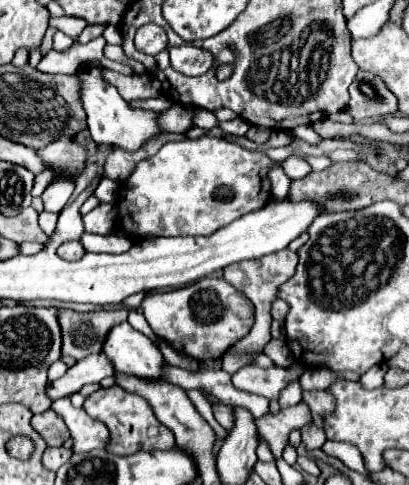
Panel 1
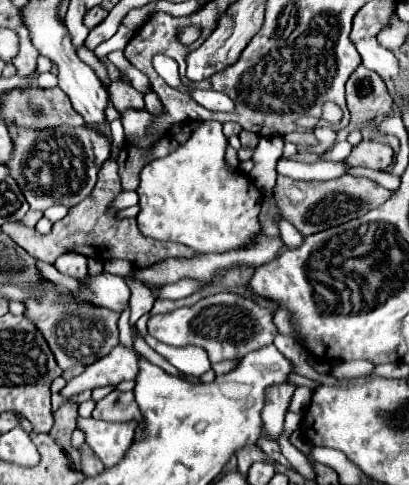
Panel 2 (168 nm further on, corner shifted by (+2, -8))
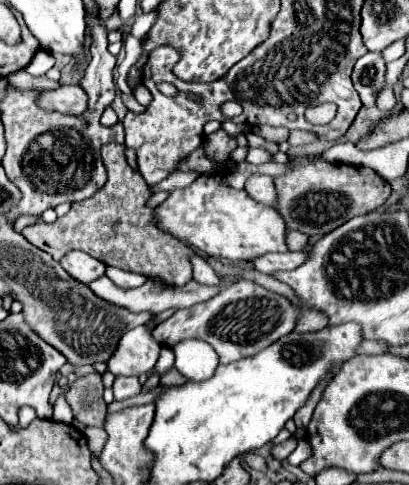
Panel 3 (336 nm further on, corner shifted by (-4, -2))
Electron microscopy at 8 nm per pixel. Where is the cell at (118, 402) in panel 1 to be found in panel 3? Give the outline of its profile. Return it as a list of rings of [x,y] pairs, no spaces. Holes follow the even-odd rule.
[[[118,376],[114,382],[116,400],[126,400],[130,396],[138,396],[142,392],[142,384],[136,376]]]

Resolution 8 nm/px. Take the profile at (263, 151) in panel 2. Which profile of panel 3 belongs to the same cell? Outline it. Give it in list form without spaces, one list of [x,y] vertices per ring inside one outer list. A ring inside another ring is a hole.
[[[250,148],[246,154],[246,162],[250,162],[250,164],[264,164],[268,160],[270,160],[270,154],[262,148]]]

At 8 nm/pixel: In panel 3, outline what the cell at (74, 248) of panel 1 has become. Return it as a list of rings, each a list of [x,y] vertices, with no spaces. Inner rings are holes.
[[[70,252],[68,256],[64,256],[60,260],[60,264],[74,280],[78,280],[82,284],[94,282],[96,278],[104,276],[104,272],[106,272],[106,266],[102,262],[98,262],[96,258],[84,254],[84,252]]]

